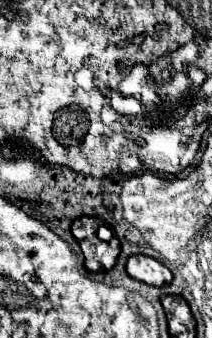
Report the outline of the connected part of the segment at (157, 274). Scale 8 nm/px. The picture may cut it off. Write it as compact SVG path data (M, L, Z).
M131 255L127 261L127 273L129 273L129 277L133 277L137 281L155 285L155 287L171 283L171 279L173 279L171 271L163 263L159 263L153 257L145 257L145 255Z

